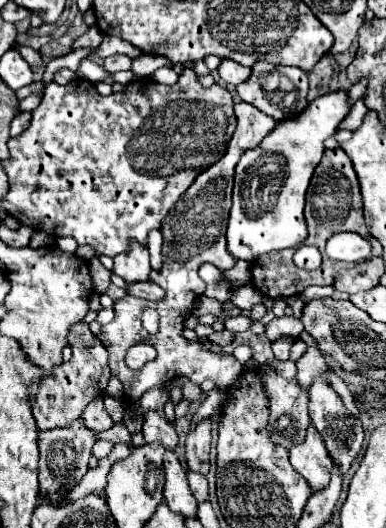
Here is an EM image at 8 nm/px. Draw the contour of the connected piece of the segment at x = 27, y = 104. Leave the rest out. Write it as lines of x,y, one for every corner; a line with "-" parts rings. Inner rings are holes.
43,91
40,93
33,93
29,95
25,99
19,101
18,109
20,109
20,112
33,111
40,104
43,95
44,95

